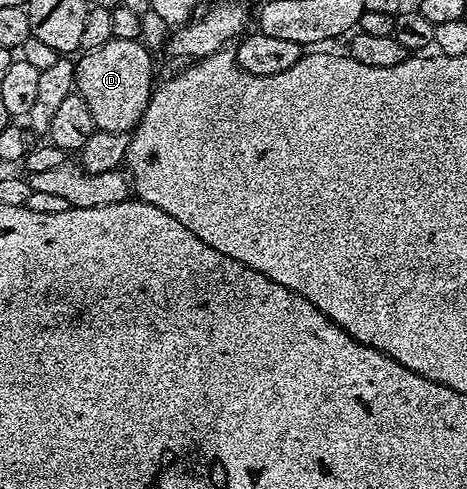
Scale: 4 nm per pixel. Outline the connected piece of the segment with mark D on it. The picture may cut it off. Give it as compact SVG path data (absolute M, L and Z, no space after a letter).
M111 39L103 46L85 52L82 60L76 61L75 92L87 102L94 129L132 133L153 98L153 56L154 53L141 40Z

